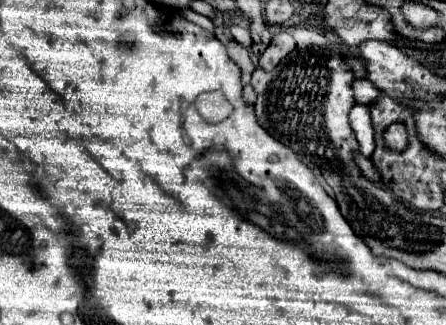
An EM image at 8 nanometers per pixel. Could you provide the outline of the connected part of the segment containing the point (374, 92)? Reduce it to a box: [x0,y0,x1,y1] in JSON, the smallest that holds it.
[354,79,380,105]

